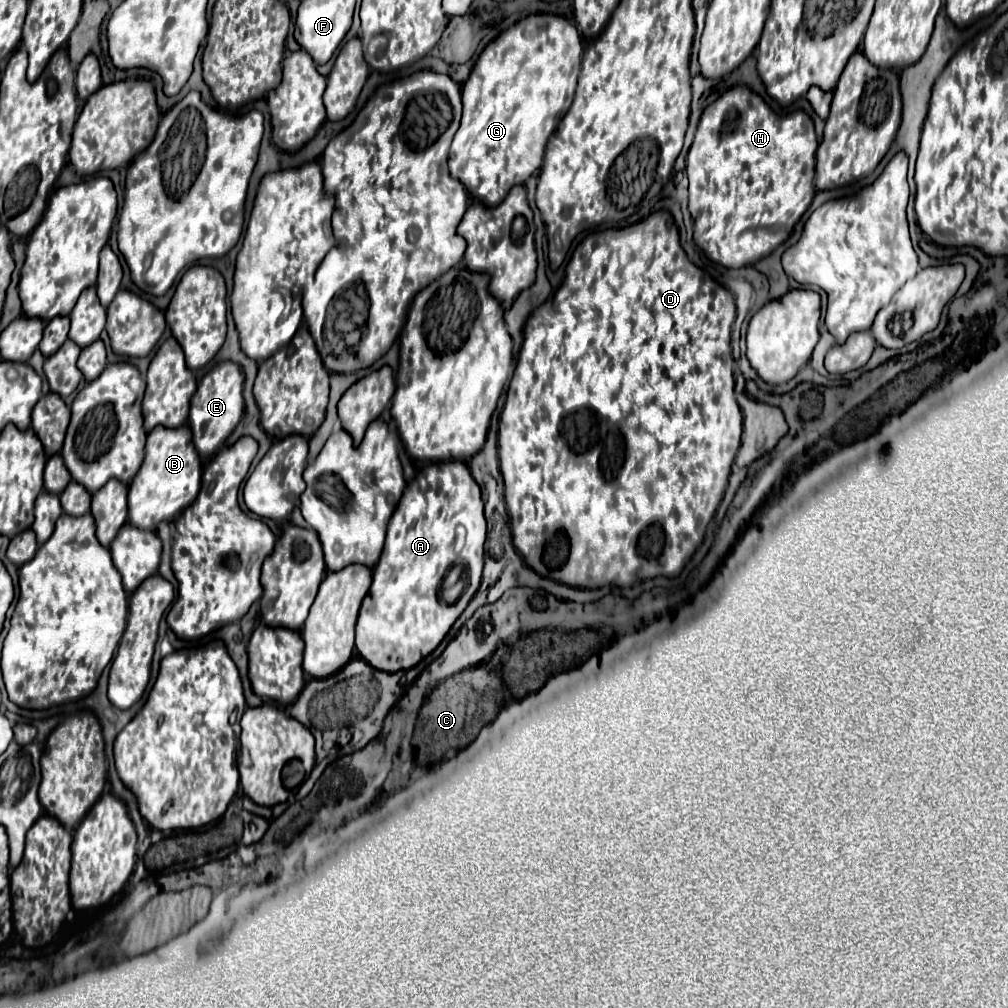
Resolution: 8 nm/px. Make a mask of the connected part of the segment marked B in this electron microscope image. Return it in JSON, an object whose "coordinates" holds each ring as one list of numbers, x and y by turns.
{"coordinates":[[157,425,147,435,145,461,129,483,129,523,139,529,157,529,161,521,175,519,189,507,201,489,201,459,191,441,187,425,169,429]]}

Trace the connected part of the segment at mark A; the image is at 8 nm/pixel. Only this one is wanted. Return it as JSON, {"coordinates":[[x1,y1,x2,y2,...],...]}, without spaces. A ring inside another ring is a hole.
{"coordinates":[[443,461,419,471,407,485,389,521,385,547,373,569,371,589,359,609,355,647,371,667,389,673,409,669,443,641,455,619,479,589,485,533,487,525,481,489,465,463],[457,525,467,529,465,547,459,555,453,551],[457,559,463,559,459,563,469,565,469,581,463,595,453,605,447,605,439,599,439,589,445,573]]}

